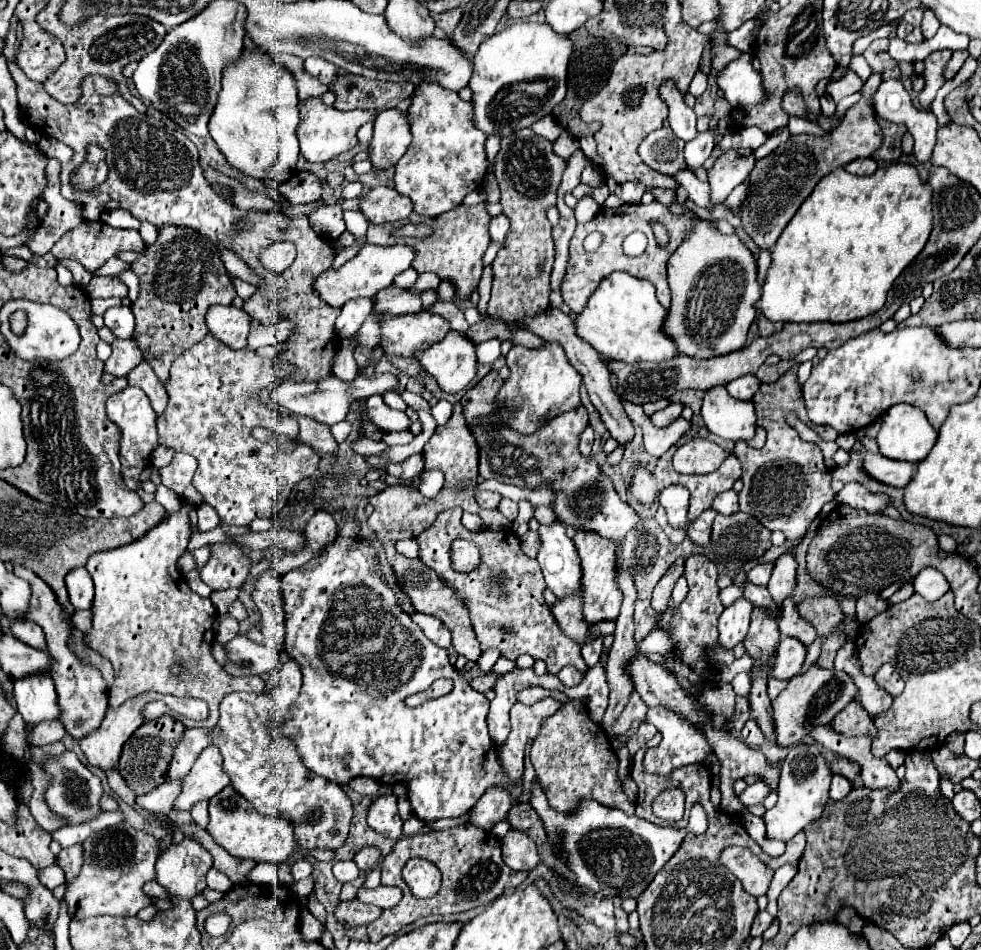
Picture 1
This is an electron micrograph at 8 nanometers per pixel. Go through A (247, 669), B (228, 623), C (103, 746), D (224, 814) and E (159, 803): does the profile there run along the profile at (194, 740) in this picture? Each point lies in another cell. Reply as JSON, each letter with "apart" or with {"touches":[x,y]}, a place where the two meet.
{"A":"apart","B":"apart","C":"apart","D":"apart","E":{"touches":[171,780]}}

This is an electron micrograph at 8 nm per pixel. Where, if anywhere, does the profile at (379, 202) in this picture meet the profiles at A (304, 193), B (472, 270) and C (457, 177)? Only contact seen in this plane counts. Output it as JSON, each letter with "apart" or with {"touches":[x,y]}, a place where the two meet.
{"A":"apart","B":{"touches":[388,221]},"C":{"touches":[406,196]}}

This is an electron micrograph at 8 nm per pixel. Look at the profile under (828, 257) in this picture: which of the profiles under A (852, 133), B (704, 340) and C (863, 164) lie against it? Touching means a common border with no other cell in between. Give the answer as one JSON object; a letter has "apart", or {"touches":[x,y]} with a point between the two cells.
{"A":{"touches":[802,203]},"B":{"touches":[757,300]},"C":{"touches":[860,175]}}

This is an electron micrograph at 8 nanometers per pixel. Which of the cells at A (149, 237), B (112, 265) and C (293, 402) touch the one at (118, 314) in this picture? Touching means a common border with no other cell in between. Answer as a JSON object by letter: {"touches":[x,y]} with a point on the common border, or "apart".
{"A":"apart","B":"apart","C":"apart"}

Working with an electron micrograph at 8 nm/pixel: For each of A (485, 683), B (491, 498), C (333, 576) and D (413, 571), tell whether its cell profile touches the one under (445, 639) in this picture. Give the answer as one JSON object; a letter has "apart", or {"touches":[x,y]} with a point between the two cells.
{"A":"apart","B":"apart","C":{"touches":[425,634]},"D":{"touches":[441,621]}}

